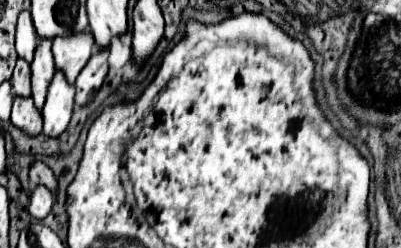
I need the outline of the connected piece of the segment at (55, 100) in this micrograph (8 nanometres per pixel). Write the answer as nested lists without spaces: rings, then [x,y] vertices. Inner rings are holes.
[[[56,72],[50,82],[44,112],[42,112],[44,134],[48,138],[58,138],[68,128],[72,110],[74,110],[74,86],[70,86],[64,80],[64,76]]]

